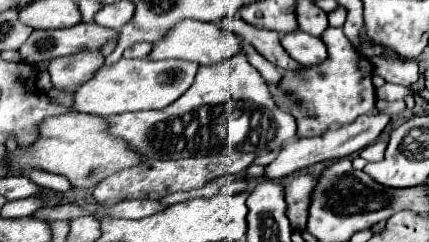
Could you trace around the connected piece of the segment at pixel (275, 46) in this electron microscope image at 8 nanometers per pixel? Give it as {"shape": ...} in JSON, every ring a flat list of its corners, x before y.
{"shape":[[239,17,225,19,223,27,235,29,235,33,243,33,243,39,247,43,251,43,257,49,257,53,261,53,273,65,277,65,281,69,289,69,289,71,303,69,303,65,299,65,297,61,293,61,289,57,289,53,283,49,281,41,279,41,279,37,281,37,279,33,271,33,271,31,265,31,265,29,255,29,253,25,247,25]]}

